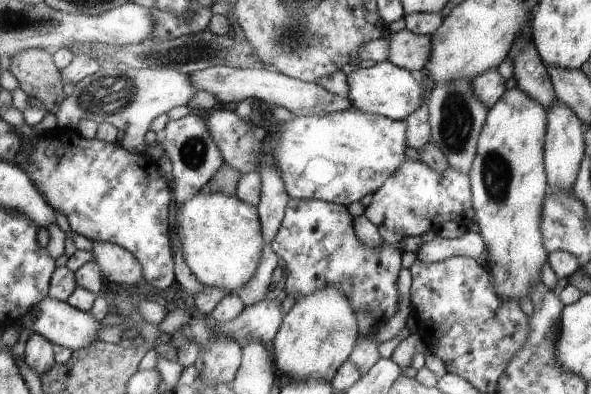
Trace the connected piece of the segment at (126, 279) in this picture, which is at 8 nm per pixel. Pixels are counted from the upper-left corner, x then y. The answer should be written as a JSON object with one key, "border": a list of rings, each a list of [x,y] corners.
{"border":[[[94,242],[94,261],[98,263],[105,278],[119,286],[136,285],[144,279],[143,264],[136,256],[118,244]]]}

